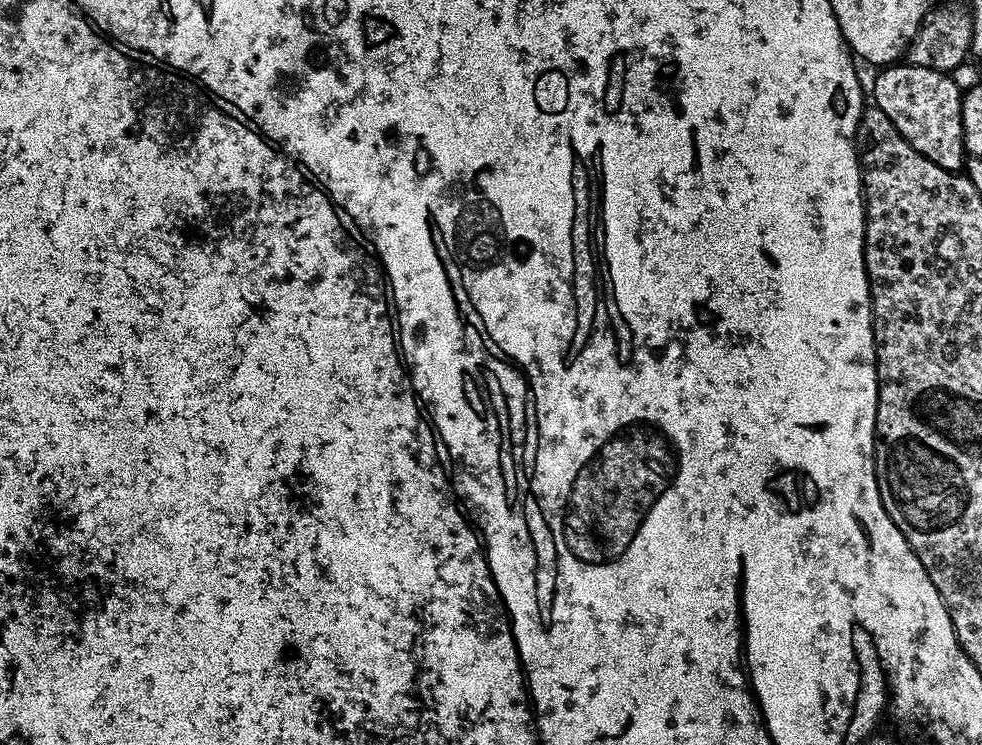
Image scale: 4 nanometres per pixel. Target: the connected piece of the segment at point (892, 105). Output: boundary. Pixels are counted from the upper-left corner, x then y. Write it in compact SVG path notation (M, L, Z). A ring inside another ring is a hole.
M907 62L884 66L877 72L880 73L872 84L872 92L870 88L871 99L872 96L876 99L873 100L875 107L880 108L882 114L890 118L890 122L894 122L898 134L902 134L902 138L906 138L906 142L910 142L910 146L914 146L918 154L930 158L930 162L942 166L942 170L960 172L966 164L962 130L962 88L952 81L953 77L938 70L930 70L926 66L914 66Z

